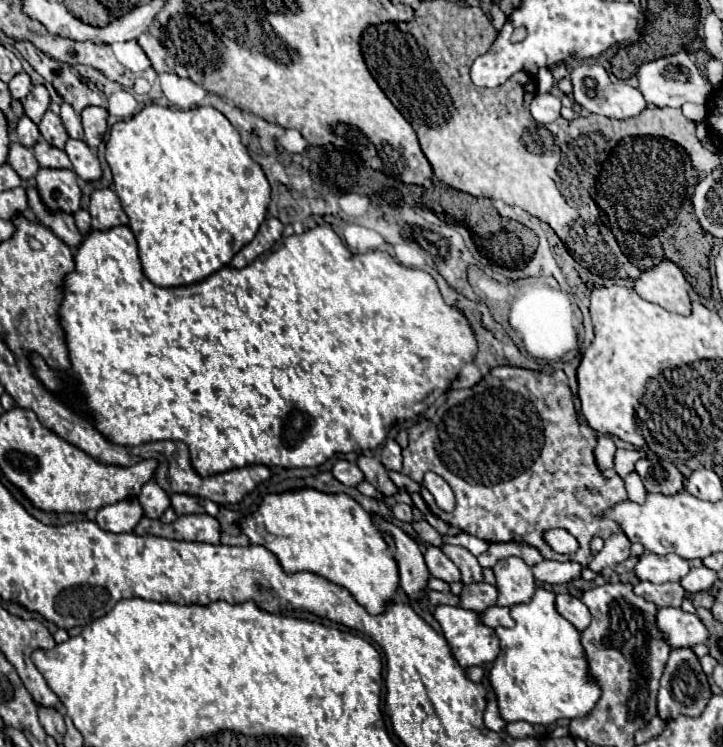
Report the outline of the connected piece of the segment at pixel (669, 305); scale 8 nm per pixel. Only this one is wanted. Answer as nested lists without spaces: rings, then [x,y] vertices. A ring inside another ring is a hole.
[[[661,261],[651,271],[643,271],[635,281],[635,291],[649,303],[657,303],[663,309],[679,315],[691,313],[689,283],[681,269],[671,261]]]

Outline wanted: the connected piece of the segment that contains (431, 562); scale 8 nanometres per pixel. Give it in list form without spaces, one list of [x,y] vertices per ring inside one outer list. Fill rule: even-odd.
[[[429,547],[427,549],[425,563],[427,563],[427,569],[433,577],[443,579],[445,583],[461,581],[461,571],[453,565],[453,561],[439,547]]]

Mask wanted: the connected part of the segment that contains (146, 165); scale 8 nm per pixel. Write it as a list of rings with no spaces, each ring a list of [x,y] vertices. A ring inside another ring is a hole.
[[[149,103],[129,121],[111,127],[105,159],[115,181],[115,193],[137,237],[143,273],[159,287],[191,285],[219,271],[255,237],[265,219],[271,193],[267,177],[249,157],[229,119],[213,107],[181,111]]]

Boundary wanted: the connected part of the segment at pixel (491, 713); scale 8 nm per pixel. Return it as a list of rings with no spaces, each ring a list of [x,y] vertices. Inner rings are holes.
[[[487,695],[487,707],[485,707],[485,715],[483,715],[483,721],[485,721],[485,727],[491,729],[491,731],[503,731],[503,727],[507,725],[501,715],[499,715],[499,709],[497,709],[497,703],[495,703],[495,695]]]

